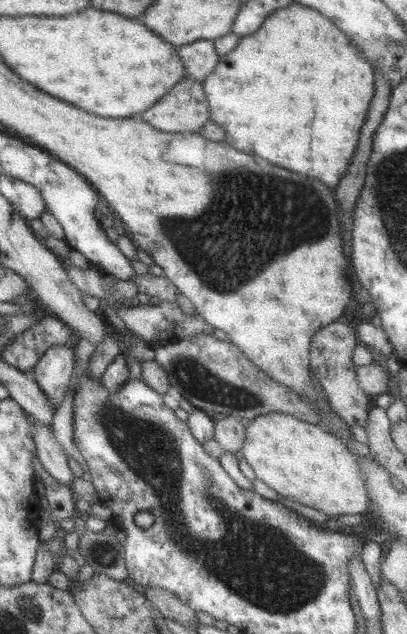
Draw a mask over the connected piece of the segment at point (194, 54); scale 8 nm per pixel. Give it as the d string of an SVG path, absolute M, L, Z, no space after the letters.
M199 39L183 45L177 54L190 78L199 82L217 66L221 58L214 49L213 41L207 39Z

